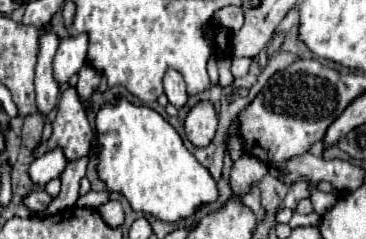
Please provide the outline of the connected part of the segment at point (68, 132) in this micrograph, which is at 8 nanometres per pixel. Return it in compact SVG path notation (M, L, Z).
M68 88L58 106L58 116L54 120L52 136L34 148L34 158L60 148L66 160L78 160L90 152L94 140L94 130L86 118L86 112L78 100L76 88Z

